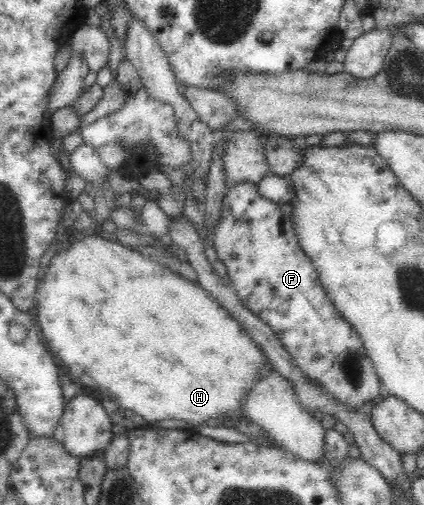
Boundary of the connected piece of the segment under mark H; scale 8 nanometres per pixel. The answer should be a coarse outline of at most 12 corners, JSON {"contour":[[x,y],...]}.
{"contour":[[95,234],[33,305],[81,388],[241,413],[270,367],[200,284]]}

